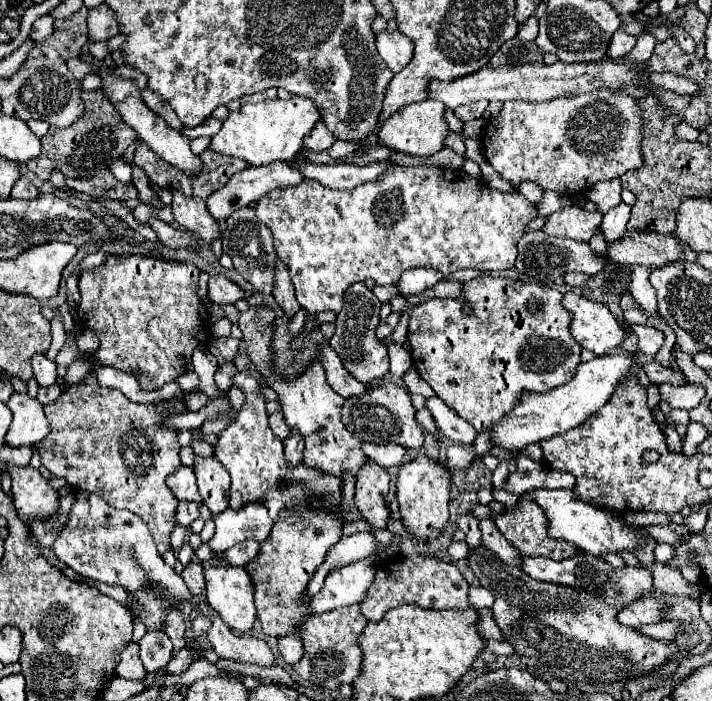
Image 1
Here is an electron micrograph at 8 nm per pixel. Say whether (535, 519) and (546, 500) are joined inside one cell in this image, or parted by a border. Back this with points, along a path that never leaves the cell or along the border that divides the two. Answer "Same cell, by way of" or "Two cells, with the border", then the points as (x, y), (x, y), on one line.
Two cells, with the border (527, 494), (544, 511), (549, 525), (549, 538), (567, 541), (575, 545), (577, 550)

